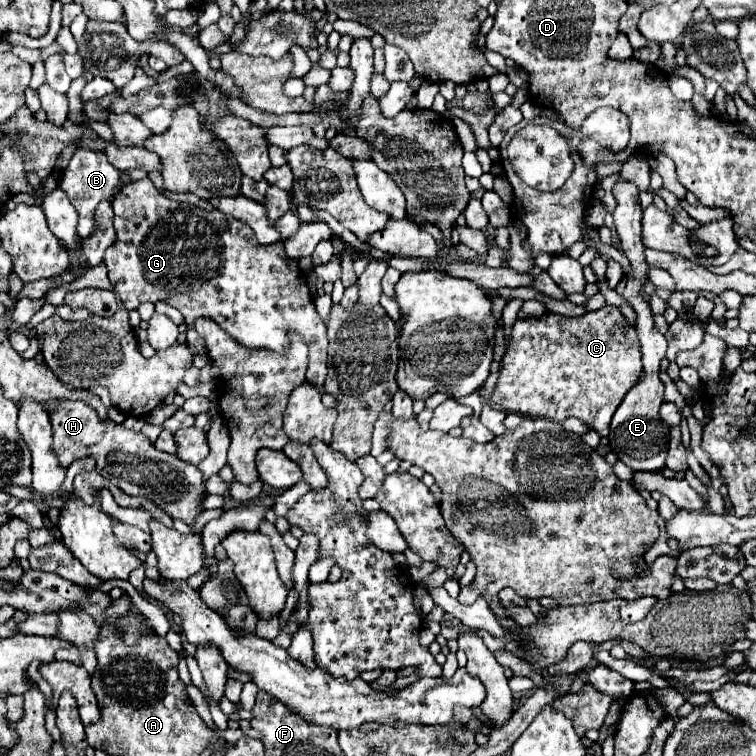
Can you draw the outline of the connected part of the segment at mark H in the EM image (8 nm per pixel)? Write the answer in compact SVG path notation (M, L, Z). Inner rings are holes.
M55 401L49 417L53 425L53 449L57 451L63 467L69 467L75 459L93 455L97 461L97 471L127 495L147 497L163 507L167 515L183 519L187 525L191 525L201 513L199 503L203 499L203 473L195 465L185 463L175 455L157 451L155 445L151 445L141 433L127 431L113 421L101 421L97 413L81 401Z

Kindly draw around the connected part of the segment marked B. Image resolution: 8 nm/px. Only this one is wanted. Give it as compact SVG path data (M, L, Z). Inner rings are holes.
M79 147L73 155L73 159L69 161L67 169L63 171L61 175L61 181L59 181L59 189L67 193L71 205L77 209L79 213L79 227L77 227L77 233L81 239L89 237L95 227L97 227L97 221L95 221L95 209L101 201L113 201L115 195L125 187L125 183L121 181L121 171L117 171L109 161L107 161L107 153L105 151L93 151L93 149L87 149L87 147Z

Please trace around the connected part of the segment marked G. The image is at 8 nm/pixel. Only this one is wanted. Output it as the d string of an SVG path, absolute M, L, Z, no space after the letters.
M151 179L131 181L121 195L113 201L115 211L115 231L117 241L109 251L105 251L105 265L109 269L109 281L119 293L123 305L131 311L137 309L143 301L165 301L183 313L187 327L195 327L197 317L209 317L219 327L223 327L237 343L247 349L267 349L279 355L289 351L291 335L299 335L305 339L309 347L309 367L307 381L295 389L289 397L289 405L283 413L283 431L289 439L297 439L301 443L311 443L319 439L323 443L331 443L333 425L337 421L337 409L329 409L321 403L321 393L315 385L323 385L327 377L327 329L319 315L315 313L315 305L303 279L303 271L287 261L283 244L299 229L301 221L293 211L287 211L275 222L280 230L280 238L271 245L261 245L255 241L255 233L245 223L225 215L221 211L205 211L195 205L179 203L167 199L159 193Z

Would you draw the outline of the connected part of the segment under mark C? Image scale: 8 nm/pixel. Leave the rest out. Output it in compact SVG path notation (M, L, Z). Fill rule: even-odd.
M605 305L571 319L543 313L539 319L523 319L513 325L511 347L503 355L491 401L503 411L525 417L551 421L577 417L589 429L607 437L615 409L639 377L637 329L627 323L619 307Z

